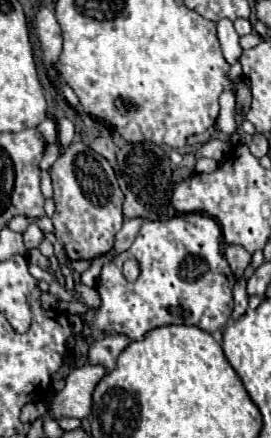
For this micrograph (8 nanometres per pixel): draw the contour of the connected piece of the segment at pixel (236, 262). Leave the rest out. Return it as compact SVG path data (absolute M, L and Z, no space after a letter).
M227 244L227 246L225 246L225 256L227 256L229 266L231 266L231 270L235 272L235 276L241 278L241 276L243 276L243 270L245 270L245 268L249 266L249 262L251 262L251 254L249 254L245 248L239 248L239 246L235 246L235 244Z

